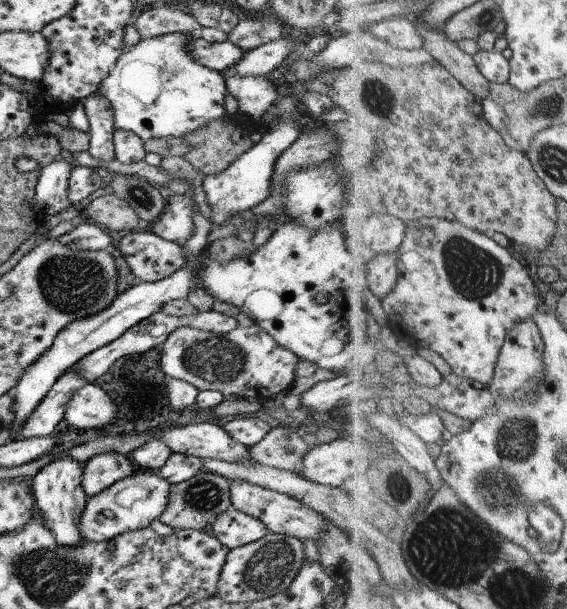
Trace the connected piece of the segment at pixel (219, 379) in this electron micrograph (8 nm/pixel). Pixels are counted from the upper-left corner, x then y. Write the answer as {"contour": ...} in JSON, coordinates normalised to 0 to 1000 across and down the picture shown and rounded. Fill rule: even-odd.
{"contour":[[[450,532],[434,539],[418,534],[399,550],[312,537],[295,550],[280,576],[279,599],[291,617],[325,624],[349,642],[381,640],[393,654],[451,654],[459,663],[490,644],[508,645],[526,593],[520,581],[492,568],[464,539]]]}

